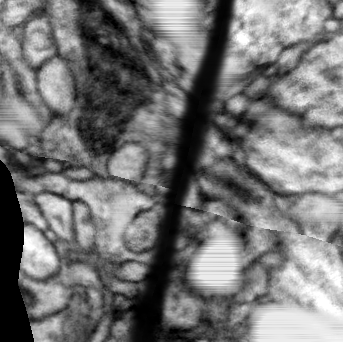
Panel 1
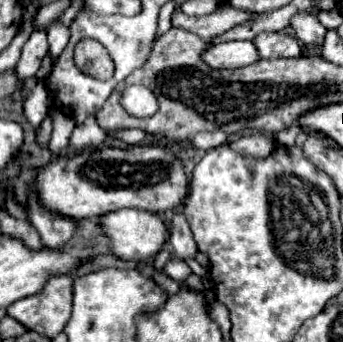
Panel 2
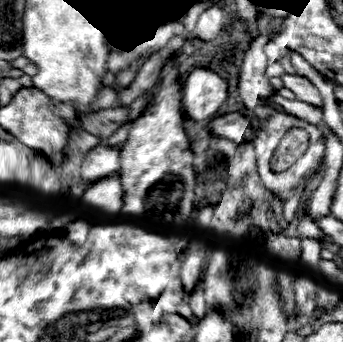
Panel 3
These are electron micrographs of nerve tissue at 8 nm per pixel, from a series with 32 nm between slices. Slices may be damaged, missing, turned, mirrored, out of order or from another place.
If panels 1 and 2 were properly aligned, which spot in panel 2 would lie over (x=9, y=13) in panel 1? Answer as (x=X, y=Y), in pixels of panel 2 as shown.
(x=309, y=27)

